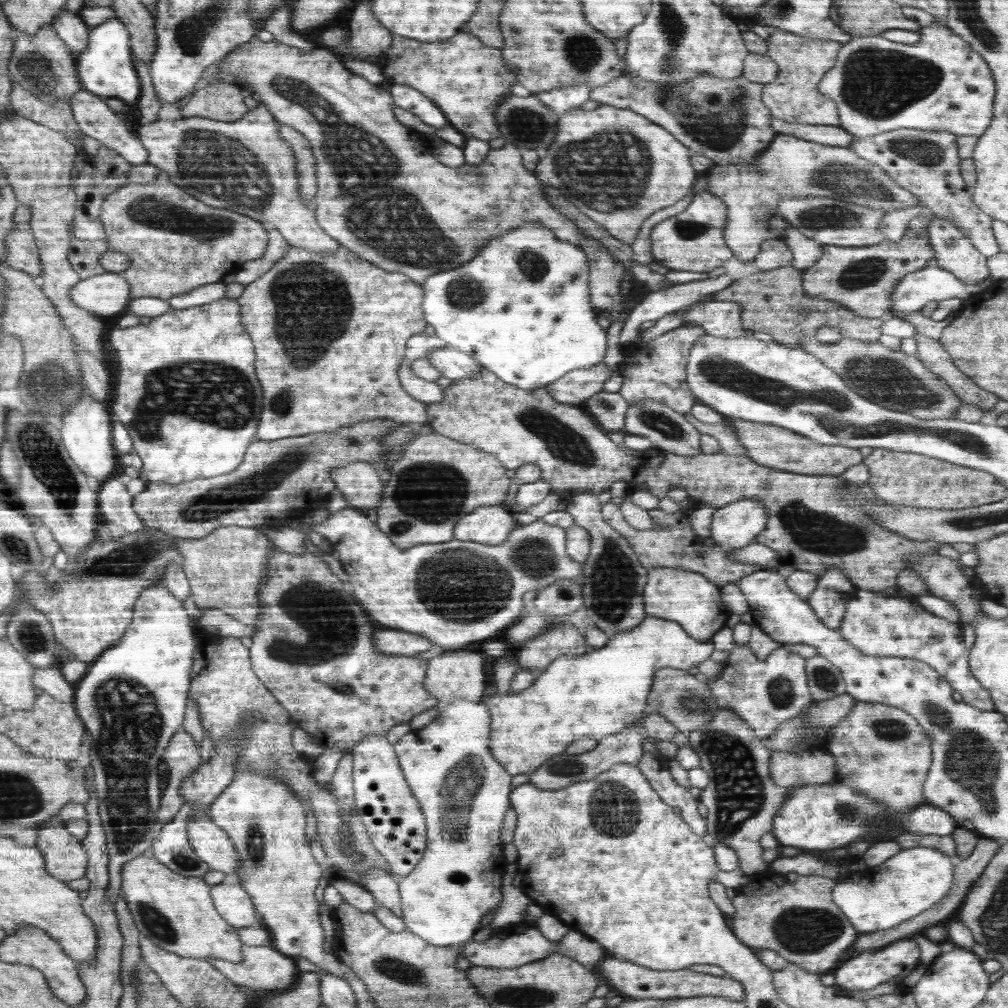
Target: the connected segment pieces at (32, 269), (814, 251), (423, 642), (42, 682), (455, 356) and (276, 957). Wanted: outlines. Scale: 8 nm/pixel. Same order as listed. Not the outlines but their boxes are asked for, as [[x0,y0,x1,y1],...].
[[5,228,41,277],[781,224,822,271],[373,629,433,656],[33,668,76,706],[427,347,481,381],[208,945,301,993]]

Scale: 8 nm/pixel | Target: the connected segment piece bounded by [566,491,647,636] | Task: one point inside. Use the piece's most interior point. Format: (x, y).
(613, 580)

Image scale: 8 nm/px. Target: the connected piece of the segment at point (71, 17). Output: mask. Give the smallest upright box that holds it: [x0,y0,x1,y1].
[51,12,90,58]

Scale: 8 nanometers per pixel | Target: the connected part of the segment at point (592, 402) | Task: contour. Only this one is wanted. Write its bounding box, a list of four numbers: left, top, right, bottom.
[582,391,628,432]

